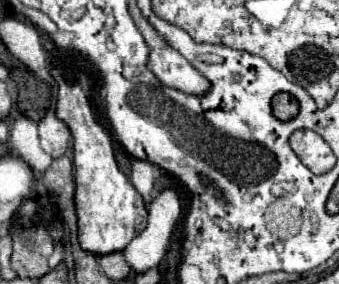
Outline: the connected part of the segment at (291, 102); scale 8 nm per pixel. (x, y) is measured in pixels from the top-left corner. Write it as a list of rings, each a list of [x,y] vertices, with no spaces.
[[[278,93],[272,99],[272,113],[280,121],[290,121],[298,115],[298,101],[290,93]]]

